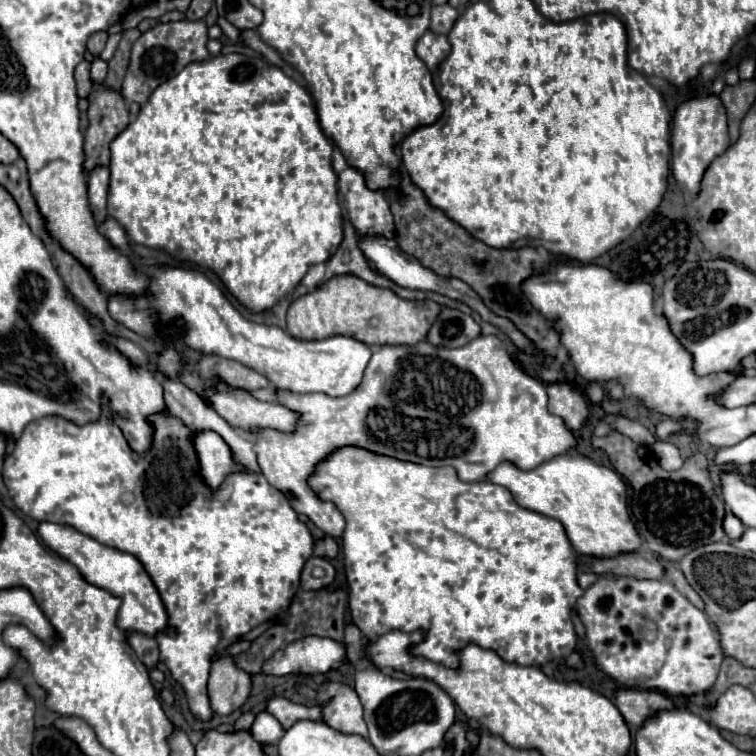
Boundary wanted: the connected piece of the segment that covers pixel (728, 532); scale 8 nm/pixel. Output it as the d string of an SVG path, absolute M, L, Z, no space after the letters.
M725 510L725 516L723 516L723 530L725 530L725 536L735 542L735 540L739 540L739 538L745 534L747 526L745 526L733 512Z

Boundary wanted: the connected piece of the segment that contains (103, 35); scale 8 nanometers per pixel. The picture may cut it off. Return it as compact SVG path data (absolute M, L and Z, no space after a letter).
M95 32L95 34L89 38L89 42L87 42L87 50L89 50L93 56L99 56L99 54L103 52L103 48L105 48L107 38L109 38L107 32Z

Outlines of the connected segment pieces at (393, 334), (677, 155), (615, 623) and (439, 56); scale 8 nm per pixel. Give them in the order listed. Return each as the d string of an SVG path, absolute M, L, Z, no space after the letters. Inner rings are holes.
M345 274L333 276L315 292L297 298L287 310L287 332L297 340L323 340L329 336L353 336L367 346L413 346L421 342L437 320L441 306L435 302L409 302L389 288L377 288L365 280Z
M707 94L701 98L691 98L677 106L673 116L673 130L671 130L671 170L677 182L681 182L691 194L697 192L697 184L701 182L701 176L709 162L725 152L729 146L729 134L727 134L727 112L719 96Z
M605 578L585 590L577 600L579 618L587 628L589 650L595 664L615 678L617 682L637 688L637 690L657 690L667 696L693 696L709 692L717 680L719 666L723 662L723 648L711 630L707 616L697 610L685 596L681 596L675 586L667 580L633 580L633 578Z
M427 30L415 46L417 56L427 64L429 70L435 70L441 64L441 60L445 60L445 56L449 54L449 48L451 48L451 44L449 44L447 36L433 34L431 30Z

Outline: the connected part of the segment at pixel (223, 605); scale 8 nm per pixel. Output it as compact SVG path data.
M107 410L99 422L83 428L59 416L35 420L23 430L13 454L7 456L3 480L15 506L33 520L71 526L105 546L139 558L163 598L169 626L173 628L173 632L155 636L161 650L159 660L167 664L173 678L185 688L193 714L199 720L209 720L213 710L209 706L207 680L213 660L251 632L251 620L253 628L257 628L289 608L299 590L301 570L313 554L313 536L297 520L297 512L285 494L271 486L263 474L231 474L231 498L225 502L215 500L199 476L197 454L191 444L193 432L171 414L157 414L149 420L155 426L155 440L153 450L145 458L139 458L129 448Z

